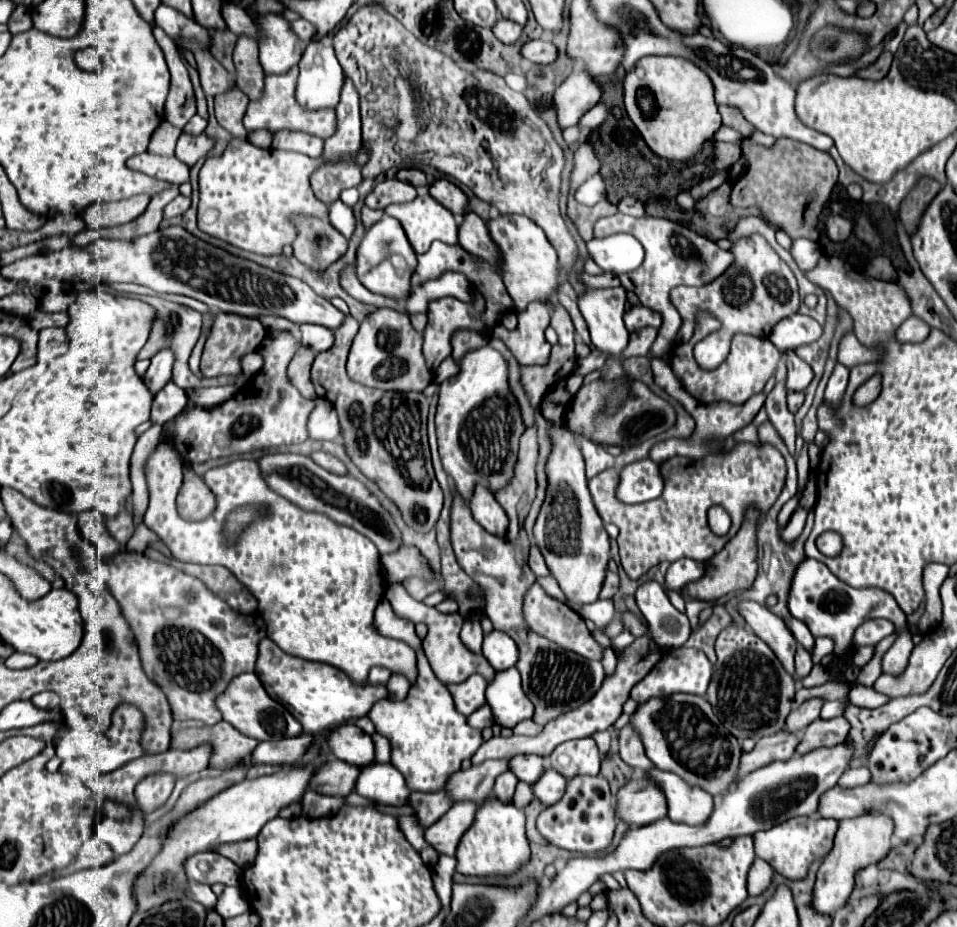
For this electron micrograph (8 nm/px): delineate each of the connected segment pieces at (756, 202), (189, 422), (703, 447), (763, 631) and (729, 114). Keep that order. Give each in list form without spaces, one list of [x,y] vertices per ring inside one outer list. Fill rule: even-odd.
[[[779,138],[769,148],[743,142],[743,150],[749,160],[749,168],[733,184],[731,204],[741,208],[757,206],[767,224],[785,230],[791,238],[809,238],[817,242],[817,218],[829,200],[833,186],[837,184],[835,160],[827,152],[789,138]]]
[[[269,330],[269,336],[265,336],[261,346],[257,348],[265,364],[261,372],[253,376],[237,392],[237,396],[229,398],[227,402],[215,408],[191,410],[183,416],[177,416],[177,420],[171,420],[173,426],[171,442],[177,448],[177,452],[183,456],[183,460],[195,464],[211,458],[245,454],[261,448],[301,444],[303,440],[307,440],[307,418],[315,402],[303,398],[287,378],[287,364],[295,354],[297,346],[299,344],[291,336],[291,332]]]
[[[654,358],[651,360],[651,370],[654,376],[655,383],[663,388],[669,396],[673,396],[675,400],[679,400],[683,404],[683,408],[693,416],[693,420],[697,422],[697,428],[695,428],[695,434],[693,438],[689,440],[663,440],[663,442],[657,442],[651,452],[649,452],[649,458],[655,460],[657,464],[667,460],[667,458],[673,458],[675,454],[681,454],[681,456],[689,456],[689,458],[701,458],[709,452],[715,452],[717,450],[717,442],[723,440],[725,436],[741,430],[743,426],[747,426],[755,414],[759,412],[759,408],[763,406],[763,400],[765,400],[765,392],[759,392],[755,396],[751,396],[747,402],[743,404],[737,404],[737,406],[731,406],[729,402],[711,402],[711,404],[699,404],[693,396],[687,396],[687,392],[683,390],[681,382],[677,380],[677,376],[672,374],[673,371],[670,365],[665,362],[663,359]],[[665,375],[671,375],[669,378],[669,384],[666,384]]]
[[[741,602],[739,610],[745,616],[747,624],[753,628],[753,632],[769,644],[769,648],[775,652],[783,668],[791,676],[795,676],[793,656],[795,656],[797,640],[787,628],[787,624],[779,616],[771,614],[763,604],[757,604],[757,602]]]
[[[719,106],[719,112],[723,116],[723,124],[739,130],[745,138],[753,132],[753,126],[741,116],[741,112],[735,106]]]

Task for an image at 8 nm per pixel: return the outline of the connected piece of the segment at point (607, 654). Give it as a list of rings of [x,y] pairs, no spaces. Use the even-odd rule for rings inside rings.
[[[607,646],[607,648],[603,650],[603,658],[601,658],[601,664],[603,664],[603,668],[605,668],[605,674],[607,674],[607,676],[615,670],[615,660],[617,660],[615,652]]]

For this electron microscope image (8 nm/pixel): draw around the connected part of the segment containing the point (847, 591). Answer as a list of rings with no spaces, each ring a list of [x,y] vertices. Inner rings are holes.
[[[805,558],[791,584],[789,592],[789,610],[793,618],[807,624],[811,634],[817,636],[829,636],[835,640],[835,654],[843,656],[851,650],[851,636],[863,620],[871,618],[885,618],[891,620],[895,626],[903,628],[903,610],[895,602],[889,592],[879,588],[851,588],[849,584],[835,578],[835,574],[819,560]]]

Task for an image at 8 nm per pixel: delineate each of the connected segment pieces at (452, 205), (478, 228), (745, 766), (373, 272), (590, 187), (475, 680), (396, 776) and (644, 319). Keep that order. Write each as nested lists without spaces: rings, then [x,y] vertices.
[[[441,178],[429,184],[429,196],[433,196],[439,204],[443,204],[455,218],[461,218],[467,212],[467,196],[449,180]]]
[[[467,212],[463,216],[463,222],[459,224],[459,244],[497,268],[501,254],[489,236],[487,224],[475,212]]]
[[[781,730],[773,736],[757,740],[757,744],[751,752],[741,754],[737,776],[743,778],[745,774],[749,774],[761,766],[767,766],[775,760],[789,760],[795,754],[795,748],[799,742],[801,742],[801,734],[787,732],[787,730]]]
[[[385,214],[363,236],[363,240],[357,248],[357,264],[355,266],[357,266],[355,274],[367,290],[371,290],[373,294],[389,296],[393,300],[405,300],[411,292],[411,274],[417,266],[417,254],[411,248],[401,224],[395,218]]]
[[[595,174],[593,178],[589,178],[575,194],[575,198],[585,204],[585,206],[595,206],[597,202],[601,202],[605,198],[605,184],[603,178],[599,174]]]
[[[473,674],[469,676],[465,682],[461,684],[445,684],[447,690],[453,696],[455,708],[459,712],[463,712],[463,716],[469,716],[471,712],[475,712],[479,706],[485,704],[485,688],[487,688],[487,680],[483,680],[483,676]]]
[[[367,764],[359,768],[359,778],[355,780],[355,792],[379,804],[403,806],[407,804],[407,788],[403,774],[391,764]]]
[[[631,306],[631,308],[625,312],[623,320],[625,320],[629,332],[635,332],[635,330],[645,328],[645,326],[653,326],[653,328],[659,328],[659,326],[661,326],[661,316],[659,316],[659,312],[647,308],[647,306]]]

